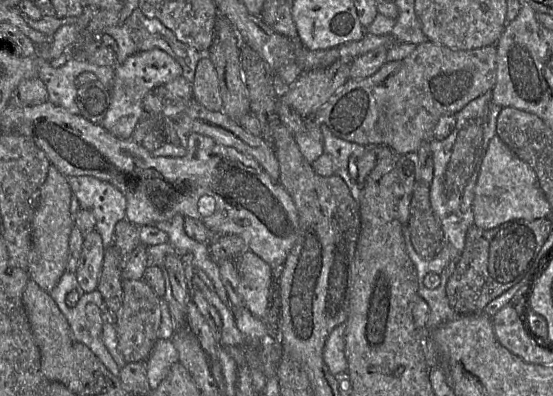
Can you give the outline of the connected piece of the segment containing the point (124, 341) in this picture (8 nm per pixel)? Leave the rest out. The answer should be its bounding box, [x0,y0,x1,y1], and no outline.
[110,280,161,363]

